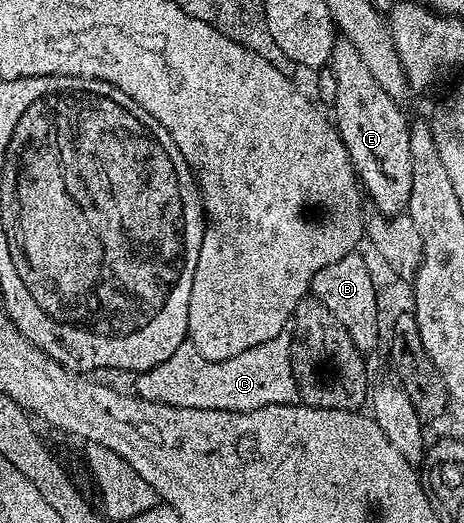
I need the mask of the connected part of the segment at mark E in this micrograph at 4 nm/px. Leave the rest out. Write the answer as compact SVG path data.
M343 37L335 41L330 52L328 68L336 76L336 100L332 103L332 121L346 145L361 189L374 201L379 214L393 216L409 207L412 196L412 148L410 122L402 115L403 107L376 84L363 58Z

